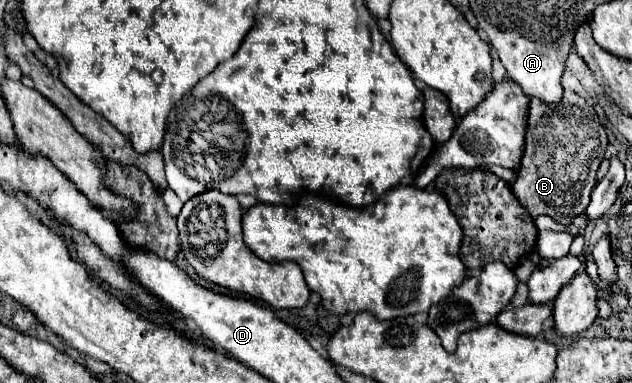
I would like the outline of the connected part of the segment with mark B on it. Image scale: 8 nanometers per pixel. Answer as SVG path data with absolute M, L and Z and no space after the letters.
M564 90L562 100L554 106L532 98L526 148L512 192L532 216L548 214L556 222L570 224L572 218L584 212L590 202L590 192L596 184L596 170L604 158L606 146L608 138L598 122L596 110L588 106L580 94Z

